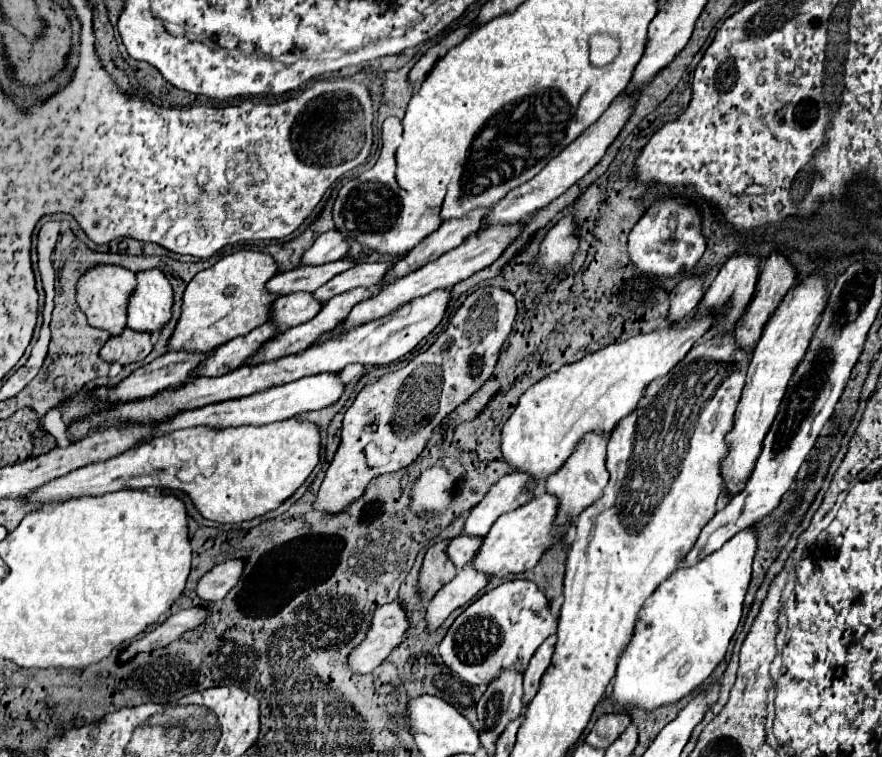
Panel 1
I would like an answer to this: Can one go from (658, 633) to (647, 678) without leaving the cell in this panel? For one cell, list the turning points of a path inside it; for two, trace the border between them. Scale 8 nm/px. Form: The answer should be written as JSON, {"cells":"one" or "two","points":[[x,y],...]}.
{"cells":"one","points":[[653,656]]}

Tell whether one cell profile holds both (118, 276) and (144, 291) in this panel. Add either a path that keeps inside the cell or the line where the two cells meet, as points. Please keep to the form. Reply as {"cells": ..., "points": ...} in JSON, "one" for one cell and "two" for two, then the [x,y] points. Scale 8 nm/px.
{"cells":"two","points":[[126,327],[127,302],[128,299],[130,299],[131,292],[134,292],[134,287],[136,284],[136,273]]}

